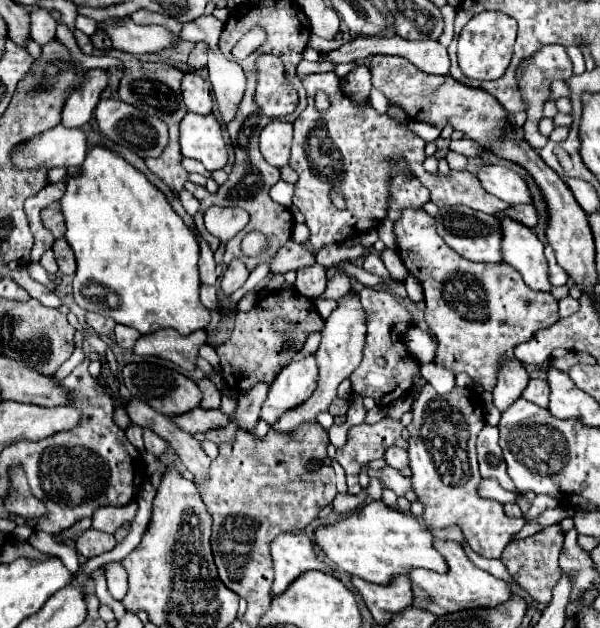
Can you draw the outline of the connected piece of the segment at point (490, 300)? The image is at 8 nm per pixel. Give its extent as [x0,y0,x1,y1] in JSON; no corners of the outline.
[395,209,559,391]

